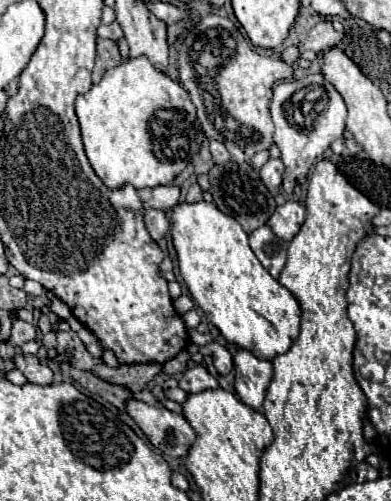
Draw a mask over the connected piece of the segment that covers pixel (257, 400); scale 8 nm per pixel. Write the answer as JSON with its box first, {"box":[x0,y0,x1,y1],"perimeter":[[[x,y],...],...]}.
{"box":[234,347,272,409],"perimeter":[[[238,347],[234,353],[234,373],[236,373],[236,395],[250,405],[260,409],[266,387],[272,379],[272,363],[258,359],[252,351]]]}

